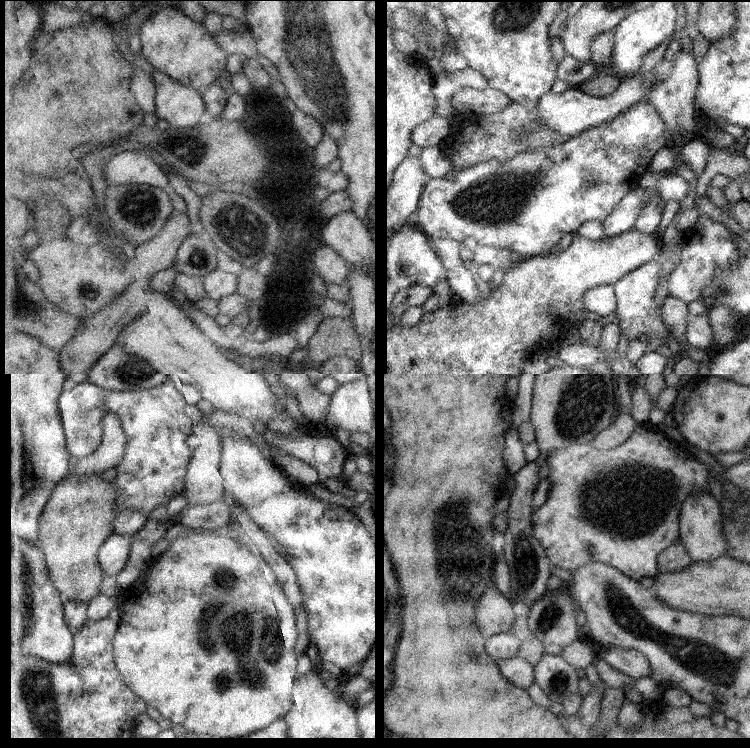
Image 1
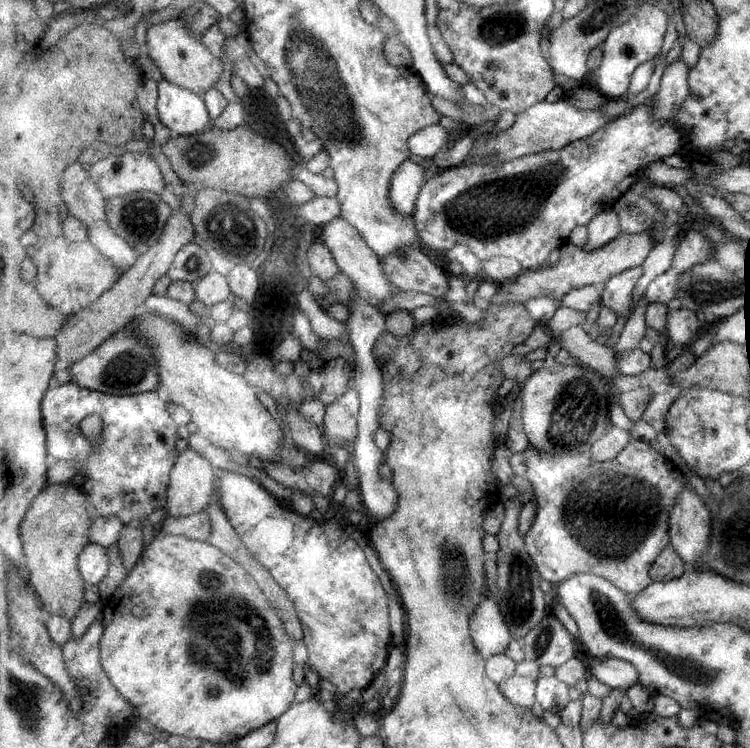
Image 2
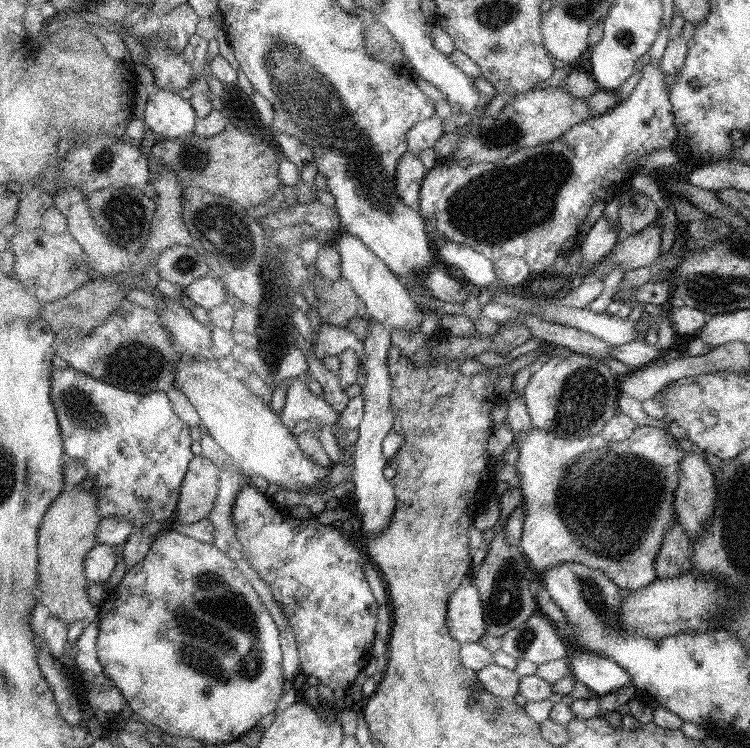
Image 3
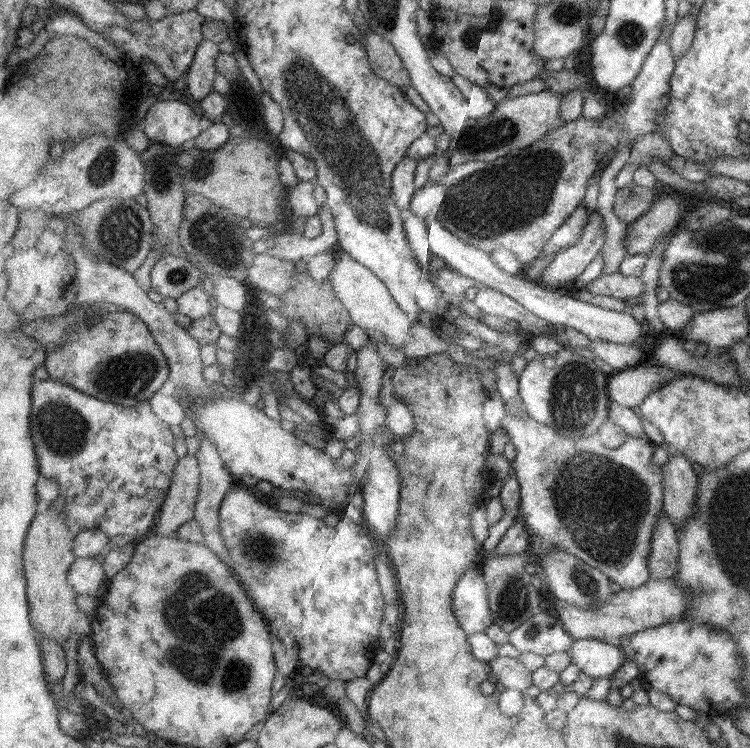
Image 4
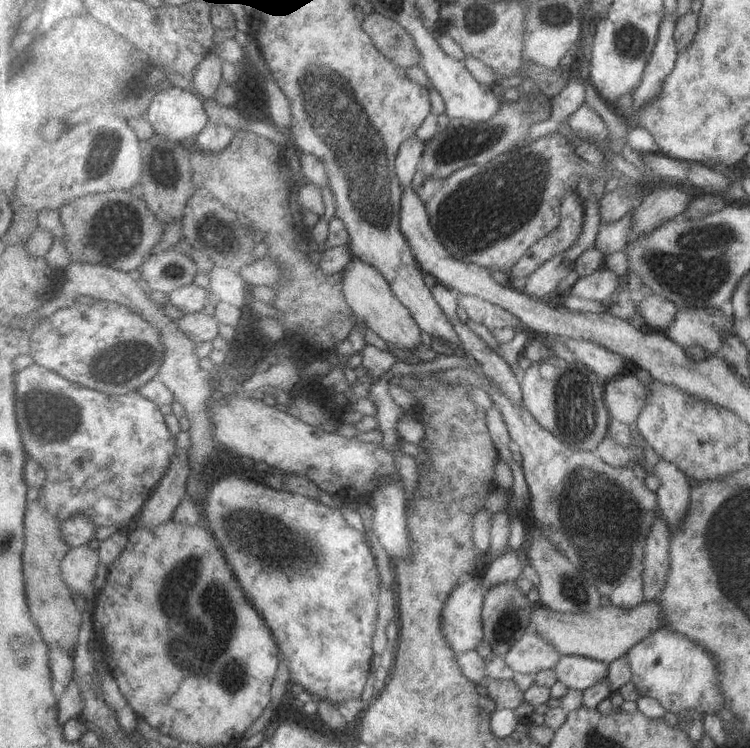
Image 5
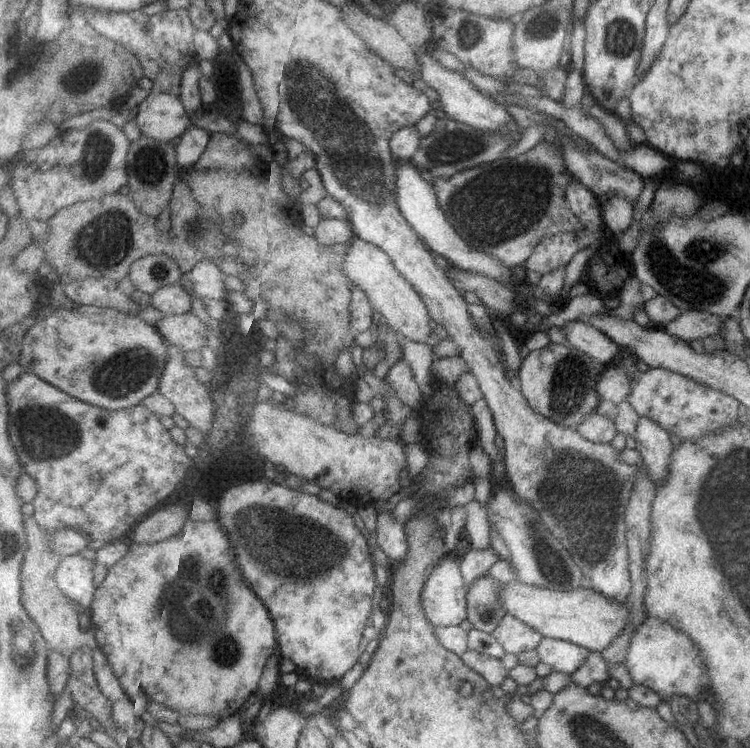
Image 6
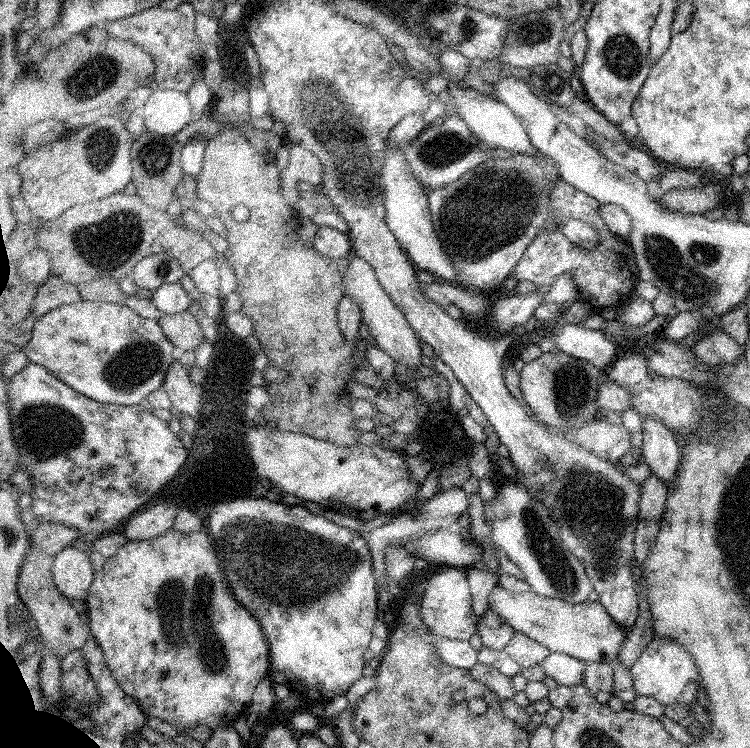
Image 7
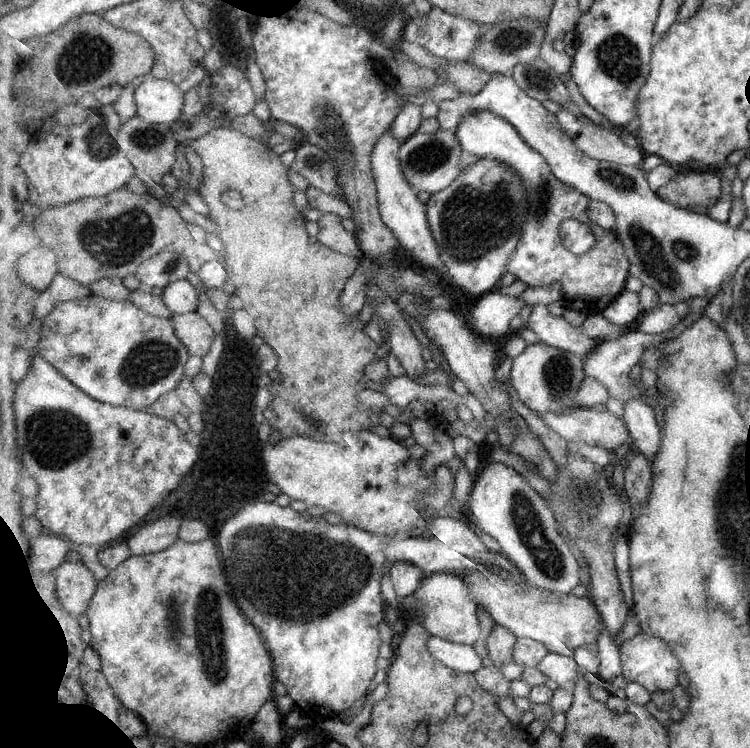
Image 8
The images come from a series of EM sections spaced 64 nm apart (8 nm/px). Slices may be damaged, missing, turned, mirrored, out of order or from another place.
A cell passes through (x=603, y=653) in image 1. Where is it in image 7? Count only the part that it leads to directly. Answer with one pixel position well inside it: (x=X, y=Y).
(x=568, y=671)

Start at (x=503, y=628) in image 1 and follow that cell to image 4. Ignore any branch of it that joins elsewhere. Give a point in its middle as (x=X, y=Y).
(x=472, y=598)

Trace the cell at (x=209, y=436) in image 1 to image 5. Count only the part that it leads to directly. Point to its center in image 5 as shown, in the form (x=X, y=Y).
(x=162, y=505)

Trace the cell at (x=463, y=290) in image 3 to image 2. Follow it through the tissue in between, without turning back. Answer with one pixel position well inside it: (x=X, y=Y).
(x=412, y=270)

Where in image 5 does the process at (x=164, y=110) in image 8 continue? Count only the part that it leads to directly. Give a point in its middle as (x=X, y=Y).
(x=177, y=114)

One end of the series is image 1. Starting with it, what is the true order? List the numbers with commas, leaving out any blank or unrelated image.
1, 2, 3, 4, 5, 6, 7, 8

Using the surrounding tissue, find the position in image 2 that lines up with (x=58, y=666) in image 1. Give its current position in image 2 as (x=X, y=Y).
(x=45, y=675)

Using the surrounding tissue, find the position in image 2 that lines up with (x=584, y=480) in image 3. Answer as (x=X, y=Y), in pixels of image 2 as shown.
(x=578, y=492)

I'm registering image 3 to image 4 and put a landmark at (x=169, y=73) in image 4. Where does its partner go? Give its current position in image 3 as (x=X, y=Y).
(x=163, y=64)

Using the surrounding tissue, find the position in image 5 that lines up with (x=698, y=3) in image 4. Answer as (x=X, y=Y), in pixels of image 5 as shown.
(x=697, y=8)

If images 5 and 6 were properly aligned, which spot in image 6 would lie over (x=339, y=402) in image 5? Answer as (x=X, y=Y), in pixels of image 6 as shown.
(x=347, y=398)

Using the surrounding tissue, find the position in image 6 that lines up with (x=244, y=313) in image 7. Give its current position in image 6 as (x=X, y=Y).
(x=245, y=313)

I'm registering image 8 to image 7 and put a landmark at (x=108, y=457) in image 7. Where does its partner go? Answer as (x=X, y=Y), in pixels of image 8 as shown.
(x=118, y=463)

